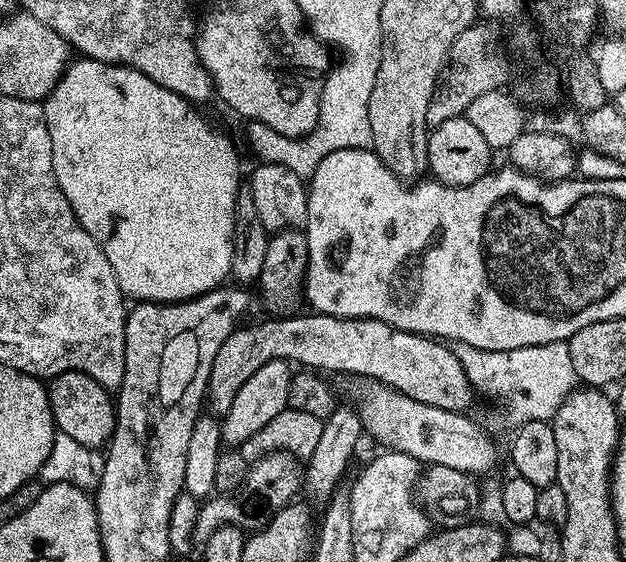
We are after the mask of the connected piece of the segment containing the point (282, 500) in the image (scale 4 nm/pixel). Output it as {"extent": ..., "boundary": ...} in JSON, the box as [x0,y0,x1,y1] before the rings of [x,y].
{"extent":[195,451,305,541],"boundary":[[[274,451],[272,455],[256,459],[250,464],[247,478],[243,480],[238,491],[216,494],[200,506],[195,539],[206,541],[217,528],[228,525],[241,527],[247,533],[261,531],[278,511],[296,502],[298,495],[295,494],[302,492],[304,487],[305,467],[294,455],[287,451]]]}

